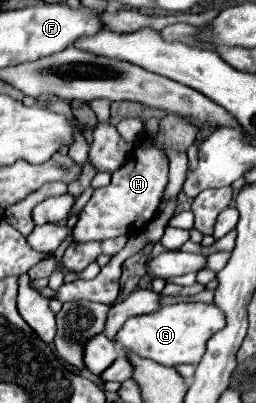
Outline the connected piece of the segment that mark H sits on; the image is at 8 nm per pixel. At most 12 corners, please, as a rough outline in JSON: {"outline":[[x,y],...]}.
{"outline":[[142,142],[94,190],[74,242],[140,232],[158,214],[168,156]]}

